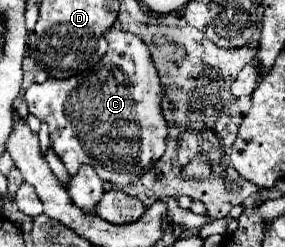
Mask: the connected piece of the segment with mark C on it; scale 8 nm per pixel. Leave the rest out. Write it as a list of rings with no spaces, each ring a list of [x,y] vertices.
[[[116,25],[106,31],[108,51],[98,61],[98,65],[84,77],[74,75],[68,79],[50,77],[44,83],[32,83],[24,99],[28,101],[30,113],[34,113],[40,121],[48,123],[50,141],[68,173],[76,173],[80,165],[88,163],[96,169],[102,181],[110,181],[114,185],[128,185],[138,181],[138,177],[148,171],[166,149],[166,121],[160,113],[160,77],[150,57],[148,45],[138,39],[138,35],[128,33]]]

